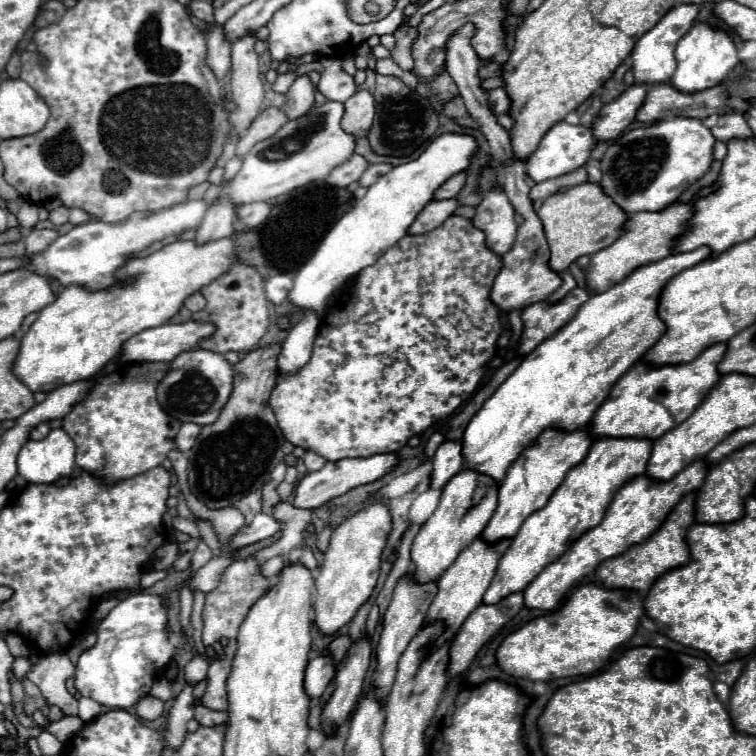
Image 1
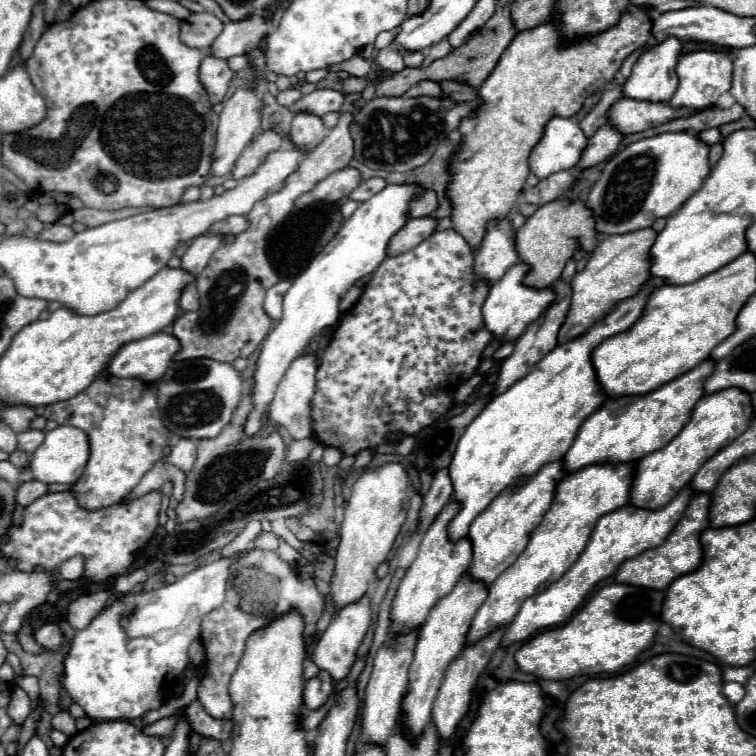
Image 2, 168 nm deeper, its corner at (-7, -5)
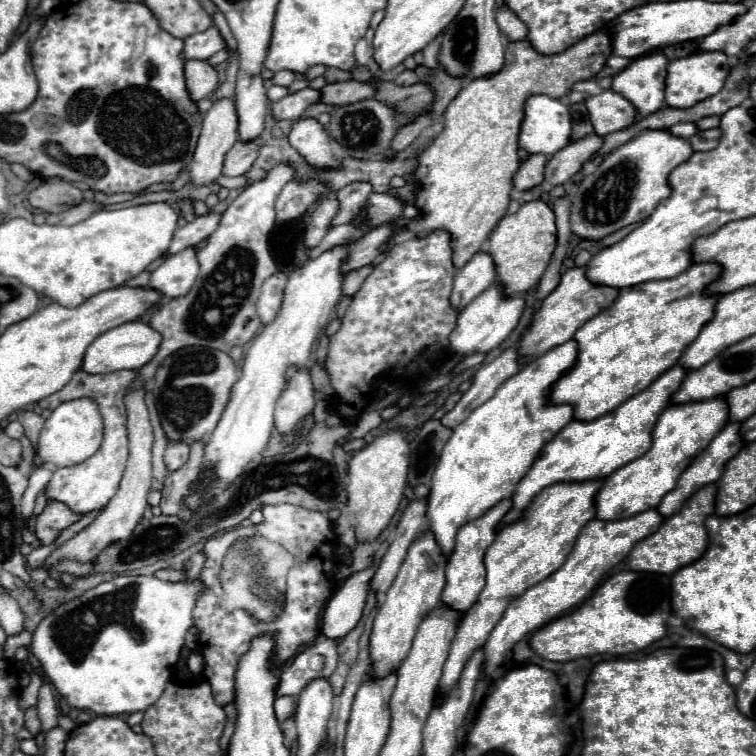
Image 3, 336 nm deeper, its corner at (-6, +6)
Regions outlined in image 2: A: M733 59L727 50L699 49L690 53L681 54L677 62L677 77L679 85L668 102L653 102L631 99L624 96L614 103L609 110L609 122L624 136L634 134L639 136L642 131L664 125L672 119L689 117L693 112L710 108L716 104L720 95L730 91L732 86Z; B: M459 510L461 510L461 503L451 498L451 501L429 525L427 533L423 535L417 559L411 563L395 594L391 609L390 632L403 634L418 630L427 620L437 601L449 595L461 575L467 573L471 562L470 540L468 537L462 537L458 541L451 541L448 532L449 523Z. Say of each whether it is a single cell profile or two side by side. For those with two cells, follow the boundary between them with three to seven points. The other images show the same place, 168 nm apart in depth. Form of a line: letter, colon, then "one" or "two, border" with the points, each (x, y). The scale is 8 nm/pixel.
A: two, border (668, 101), (672, 106), (687, 106), (693, 111)
B: one

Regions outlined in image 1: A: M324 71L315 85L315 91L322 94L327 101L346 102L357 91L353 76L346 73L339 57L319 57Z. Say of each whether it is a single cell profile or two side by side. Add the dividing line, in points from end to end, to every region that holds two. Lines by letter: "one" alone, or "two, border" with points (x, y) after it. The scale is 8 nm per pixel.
A: one

